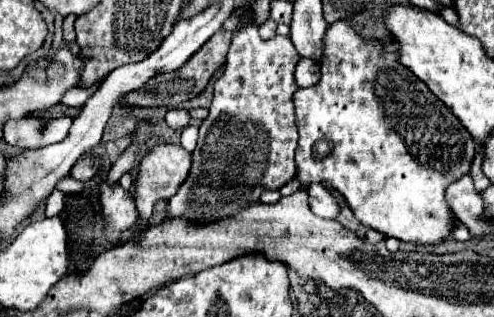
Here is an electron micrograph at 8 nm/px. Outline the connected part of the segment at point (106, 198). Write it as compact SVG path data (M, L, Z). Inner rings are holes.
M100 181L100 189L102 189L100 203L106 219L106 237L108 241L118 245L122 233L126 229L132 229L132 225L138 219L136 205L134 199L128 195L128 191L120 187L120 183L110 187L106 181Z

